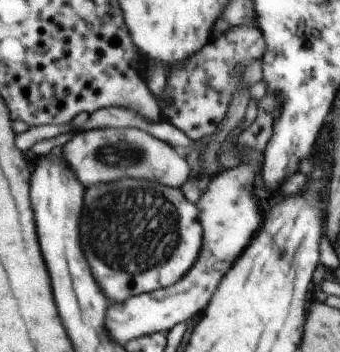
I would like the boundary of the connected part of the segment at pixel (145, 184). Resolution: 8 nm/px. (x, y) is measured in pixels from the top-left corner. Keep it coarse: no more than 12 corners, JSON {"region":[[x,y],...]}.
{"region":[[143,179],[89,187],[79,241],[119,303],[194,265],[197,206]]}

